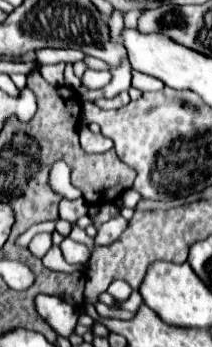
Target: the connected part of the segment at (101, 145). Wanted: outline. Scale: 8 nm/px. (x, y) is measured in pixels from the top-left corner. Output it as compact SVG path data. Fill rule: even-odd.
M89 127L81 129L81 147L87 151L87 153L105 153L113 147L113 141L101 133L93 133L89 131Z

